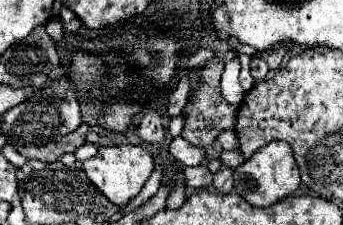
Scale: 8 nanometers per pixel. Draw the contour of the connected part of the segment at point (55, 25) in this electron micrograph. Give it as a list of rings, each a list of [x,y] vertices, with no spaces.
[[[51,17],[45,27],[48,35],[58,44],[63,36],[63,26],[60,17]]]

